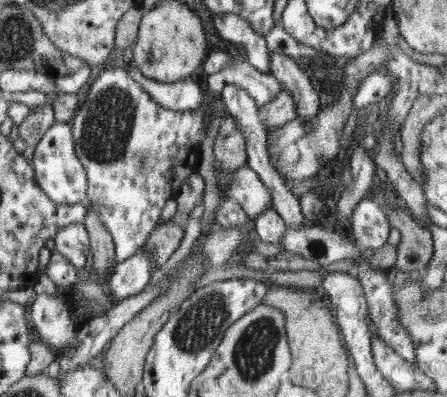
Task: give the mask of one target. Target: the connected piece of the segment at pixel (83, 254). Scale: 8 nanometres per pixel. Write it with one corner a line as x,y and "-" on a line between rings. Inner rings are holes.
84,223
70,224
60,228
53,237
53,242
55,242
54,252
62,254
77,268
91,261
90,240

